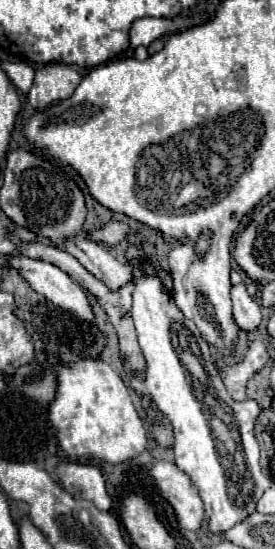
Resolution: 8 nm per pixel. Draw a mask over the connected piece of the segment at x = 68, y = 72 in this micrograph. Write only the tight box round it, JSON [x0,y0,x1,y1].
[28,63,82,109]

